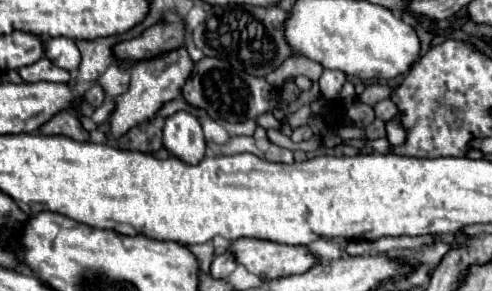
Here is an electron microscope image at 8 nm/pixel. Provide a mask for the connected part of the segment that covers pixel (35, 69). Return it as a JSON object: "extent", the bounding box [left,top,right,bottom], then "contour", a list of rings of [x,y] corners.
{"extent":[18,58,70,82],"contour":[[[40,58],[38,62],[24,66],[18,70],[24,82],[70,82],[70,72],[54,66],[48,58]]]}

